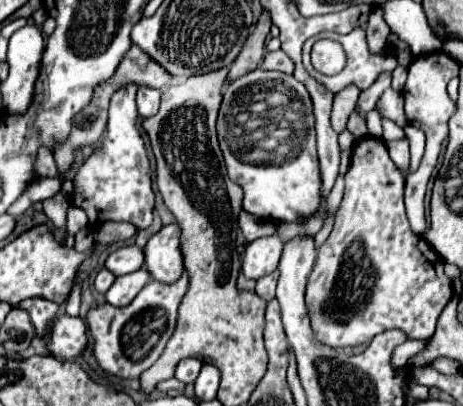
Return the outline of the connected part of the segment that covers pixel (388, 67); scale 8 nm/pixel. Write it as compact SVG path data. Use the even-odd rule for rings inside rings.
M357 27L357 29L353 29L353 31L347 33L347 35L339 35L339 33L319 33L319 35L313 35L311 39L307 39L305 45L303 45L303 65L305 65L305 69L307 69L319 83L323 83L331 93L339 93L339 91L343 91L347 85L355 85L355 87L359 87L361 91L365 91L365 89L369 89L369 87L377 81L377 77L379 77L381 73L391 73L391 71L397 67L397 57L395 57L395 53L391 51L391 47L387 47L387 45L385 45L385 49L383 49L381 53L371 53L371 51L369 51L369 45L367 45L367 39L365 39L365 29L363 29L363 27ZM319 37L321 37L321 39L323 39L323 37L335 39L335 41L338 41L343 46L346 53L347 65L345 65L345 69L343 69L341 73L327 77L327 75L321 75L317 69L313 69L311 59L309 59L309 53L311 53L313 43L315 43Z

